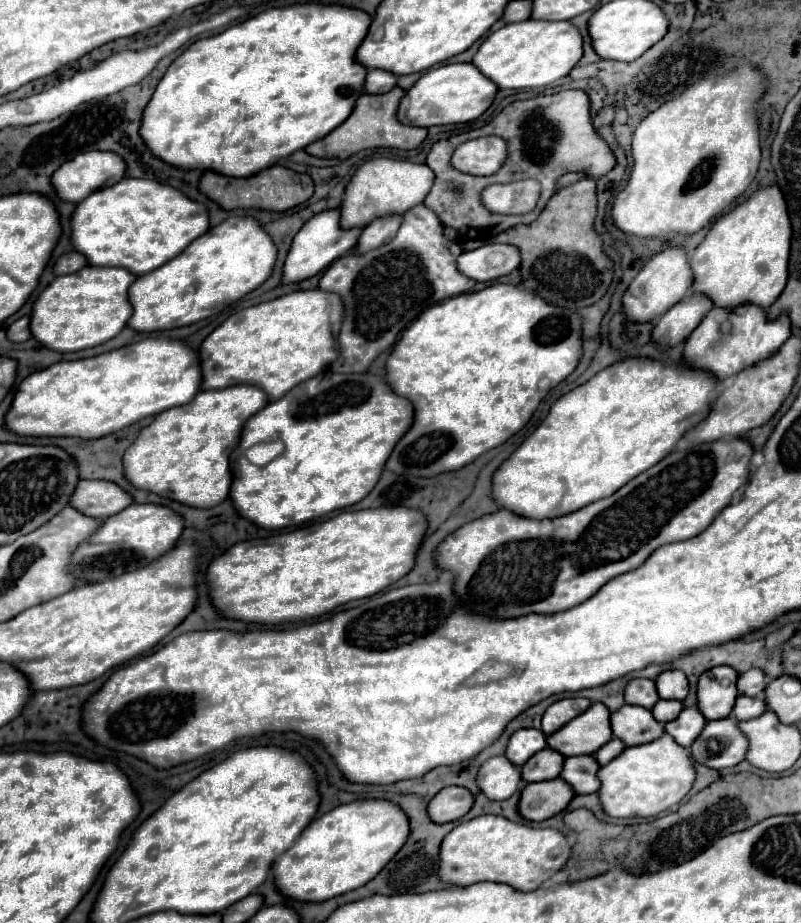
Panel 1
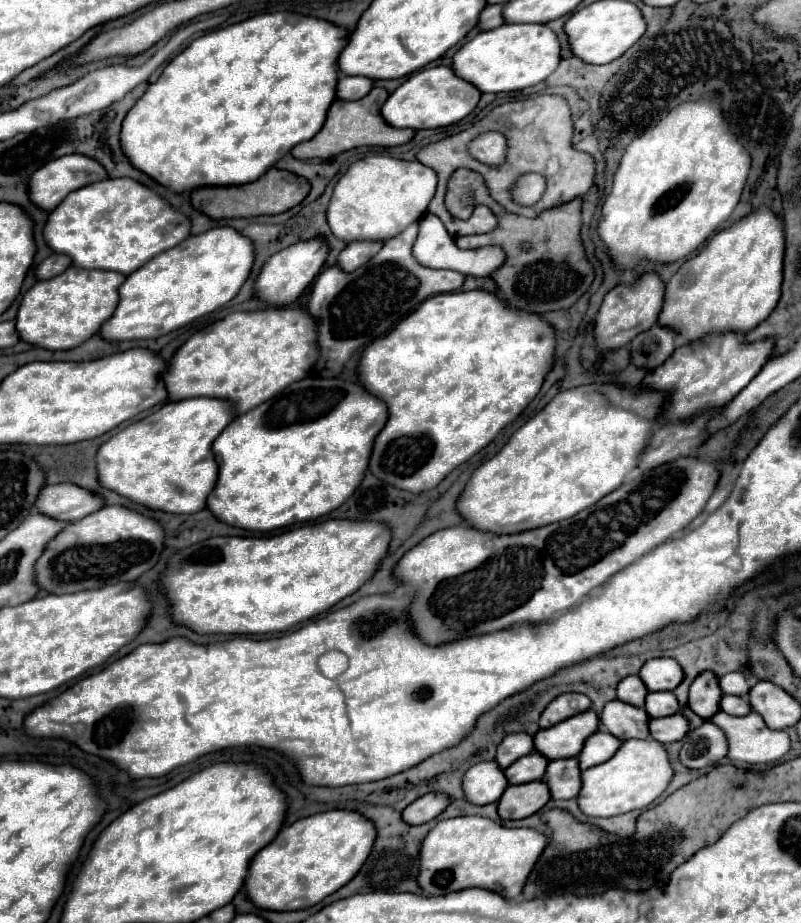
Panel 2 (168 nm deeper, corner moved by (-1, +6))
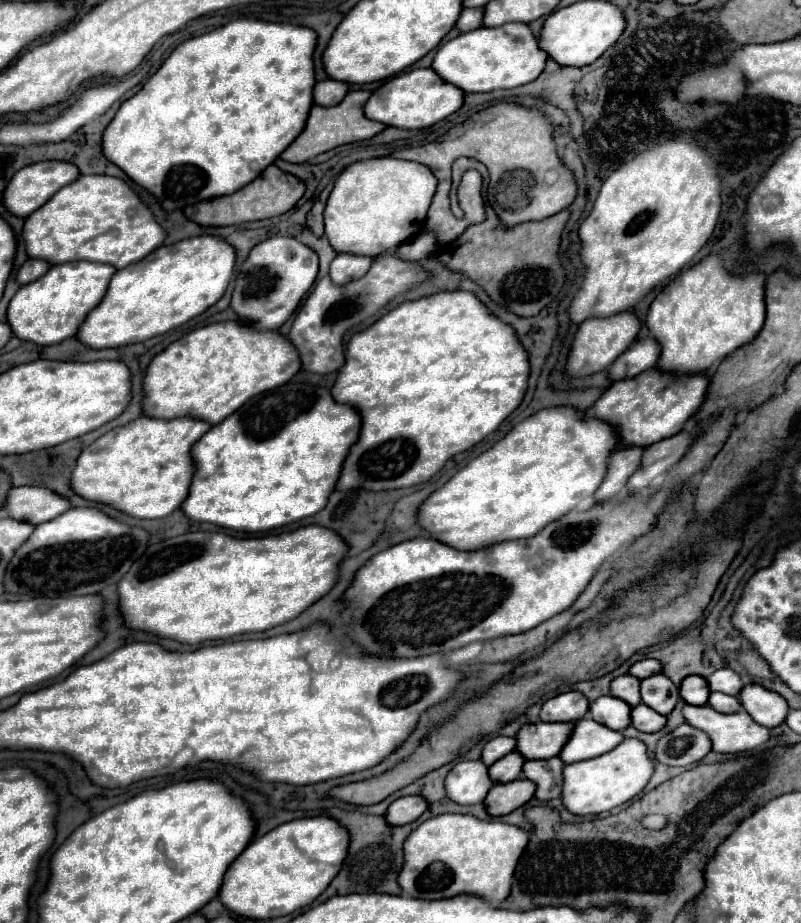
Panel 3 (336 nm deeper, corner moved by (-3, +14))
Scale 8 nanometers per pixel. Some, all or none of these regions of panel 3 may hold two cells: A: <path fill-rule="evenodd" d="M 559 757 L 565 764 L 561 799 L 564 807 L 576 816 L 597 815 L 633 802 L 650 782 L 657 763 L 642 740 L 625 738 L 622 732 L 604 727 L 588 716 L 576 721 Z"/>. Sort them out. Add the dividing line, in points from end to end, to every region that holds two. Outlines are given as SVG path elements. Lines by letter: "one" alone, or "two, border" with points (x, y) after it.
A: two, border (624, 737), (620, 743), (604, 753), (565, 765)

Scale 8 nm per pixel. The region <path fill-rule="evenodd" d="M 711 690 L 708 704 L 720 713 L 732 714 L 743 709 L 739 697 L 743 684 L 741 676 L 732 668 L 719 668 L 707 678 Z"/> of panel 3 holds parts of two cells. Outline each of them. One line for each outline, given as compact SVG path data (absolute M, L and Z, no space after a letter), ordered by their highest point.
M729 667L719 668L707 678L707 681L711 692L723 692L737 697L745 686L741 676Z
M711 692L708 704L720 713L732 714L743 709L741 699L723 692Z

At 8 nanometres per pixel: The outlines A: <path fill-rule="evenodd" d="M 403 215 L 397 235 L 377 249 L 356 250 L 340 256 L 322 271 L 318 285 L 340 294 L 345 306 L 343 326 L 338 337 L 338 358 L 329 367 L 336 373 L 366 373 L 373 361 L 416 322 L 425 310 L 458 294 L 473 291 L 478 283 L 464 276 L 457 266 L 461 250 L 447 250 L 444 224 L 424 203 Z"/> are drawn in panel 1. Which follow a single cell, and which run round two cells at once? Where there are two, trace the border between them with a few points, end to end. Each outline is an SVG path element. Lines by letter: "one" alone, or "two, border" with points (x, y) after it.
A: one

